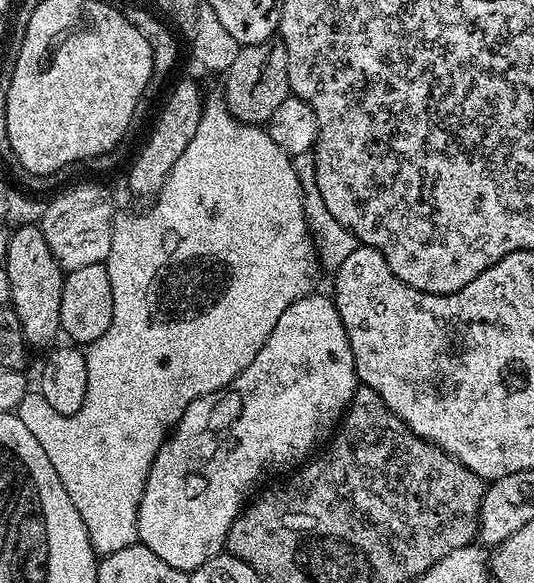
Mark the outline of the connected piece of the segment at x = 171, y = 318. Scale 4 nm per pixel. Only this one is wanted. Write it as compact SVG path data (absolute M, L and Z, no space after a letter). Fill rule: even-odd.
M209 101L202 112L202 120L198 124L198 132L194 132L194 140L186 144L186 152L178 156L174 168L164 179L164 186L155 195L149 214L140 214L137 218L117 217L112 224L112 239L108 253L108 275L110 288L114 296L114 316L110 320L110 328L86 350L86 400L82 400L82 408L73 414L54 412L50 404L44 402L39 392L27 395L18 407L22 424L34 432L38 444L50 456L50 464L54 464L54 472L58 472L58 480L62 480L62 488L66 488L66 496L78 508L78 516L82 516L82 524L86 524L86 532L90 536L90 544L97 555L103 556L118 552L121 548L137 545L136 525L138 524L138 508L142 500L142 492L146 484L146 476L152 467L154 456L162 448L169 434L180 423L180 417L195 398L206 396L210 392L228 386L258 356L262 344L274 332L274 324L278 324L278 316L290 308L298 299L306 297L317 289L316 277L322 274L320 259L316 256L316 245L312 242L312 234L308 231L308 221L304 211L304 193L302 184L298 184L298 172L294 172L292 158L274 140L270 140L267 129L258 126L247 126L245 122L237 122L236 117L228 111L223 101Z

